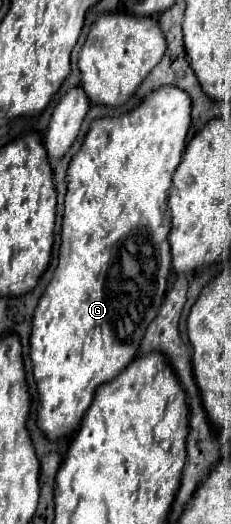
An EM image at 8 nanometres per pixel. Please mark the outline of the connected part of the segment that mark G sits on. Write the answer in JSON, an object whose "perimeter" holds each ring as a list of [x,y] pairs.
{"perimeter":[[[164,86],[144,102],[118,116],[92,122],[80,152],[68,168],[68,192],[62,222],[60,262],[40,298],[30,334],[30,358],[38,388],[36,426],[54,442],[70,436],[80,426],[94,392],[100,384],[114,380],[138,354],[146,326],[154,320],[170,280],[170,214],[168,188],[190,130],[190,96],[176,86]]]}

